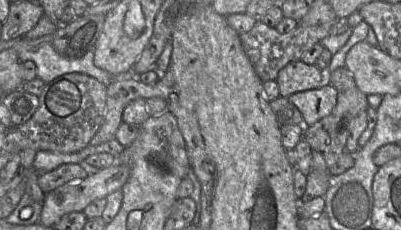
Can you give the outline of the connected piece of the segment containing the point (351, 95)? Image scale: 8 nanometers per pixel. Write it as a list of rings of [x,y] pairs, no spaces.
[[[345,66],[328,74],[328,83],[337,90],[337,103],[332,112],[311,126],[303,126],[303,139],[313,151],[324,153],[346,152],[346,143],[352,130],[352,123],[361,111],[369,107],[367,95],[357,87],[354,76]]]

